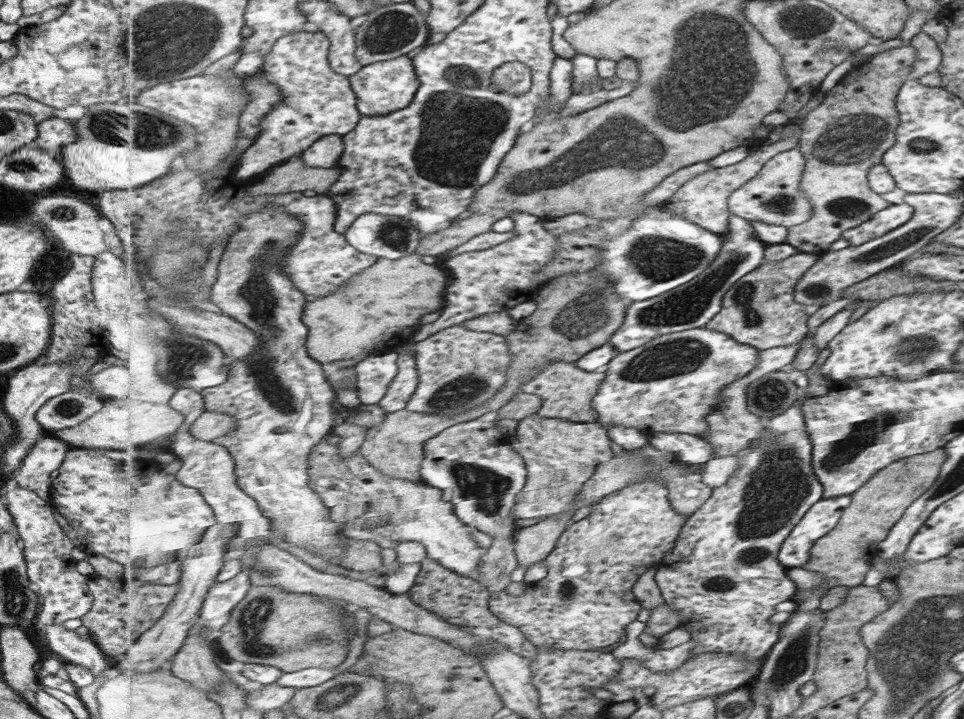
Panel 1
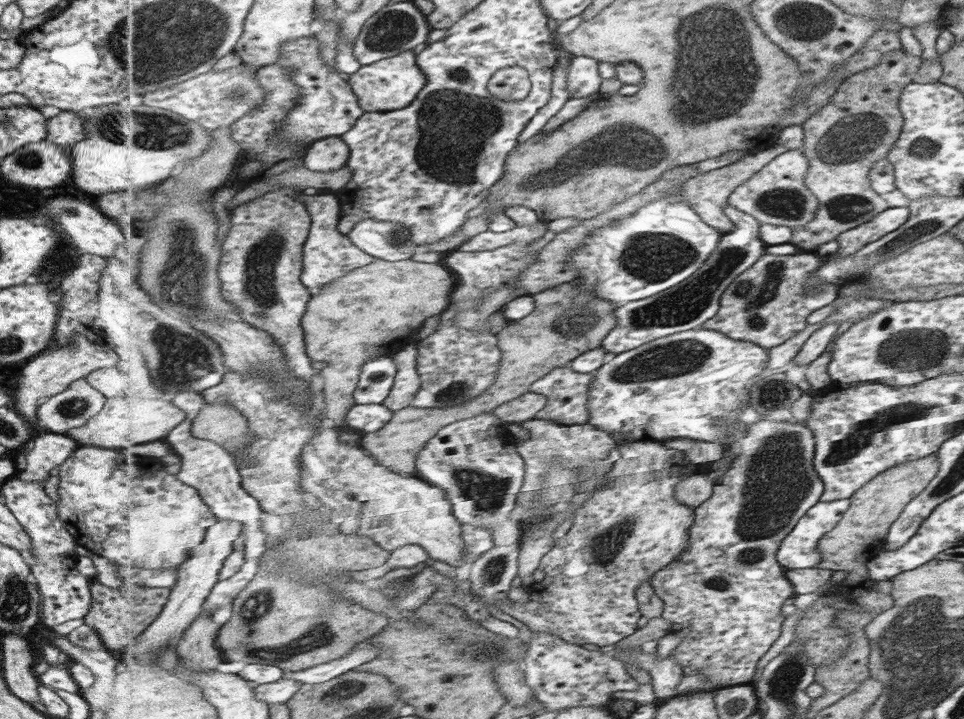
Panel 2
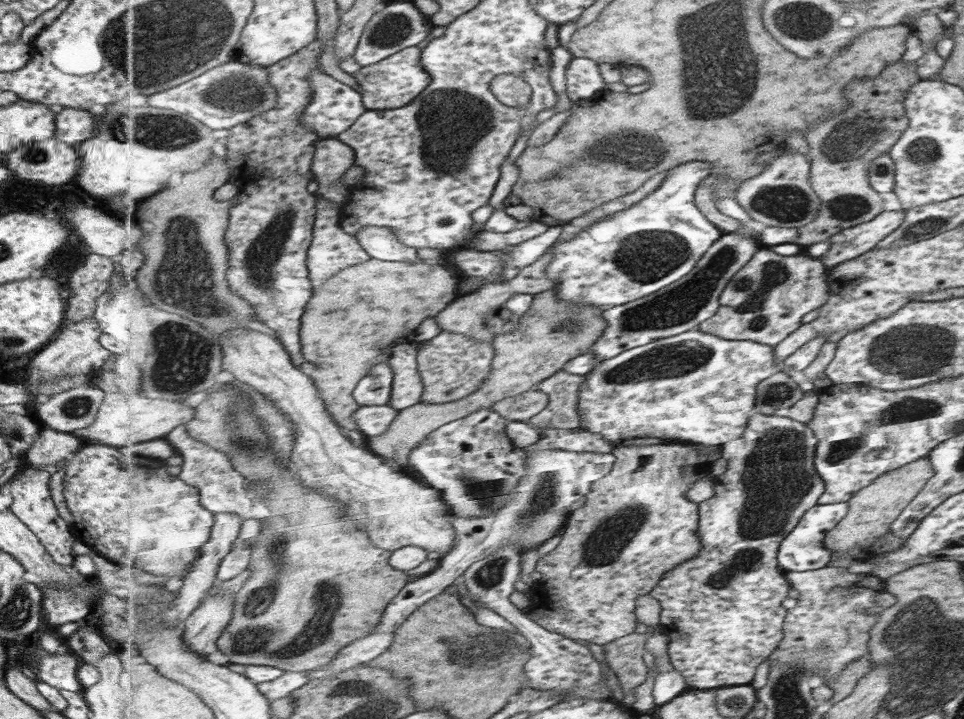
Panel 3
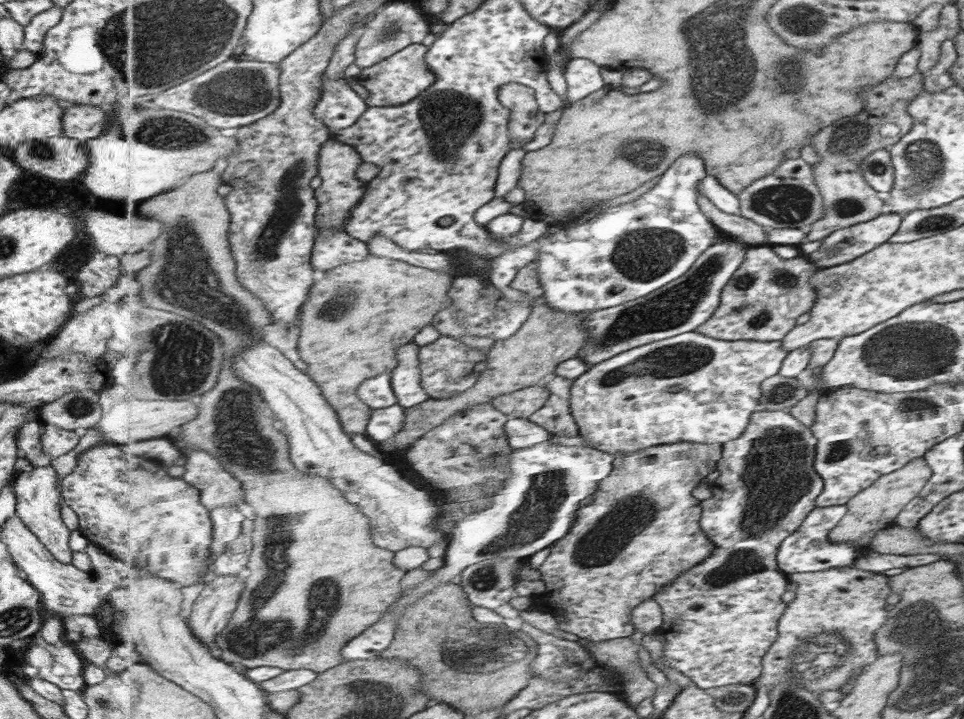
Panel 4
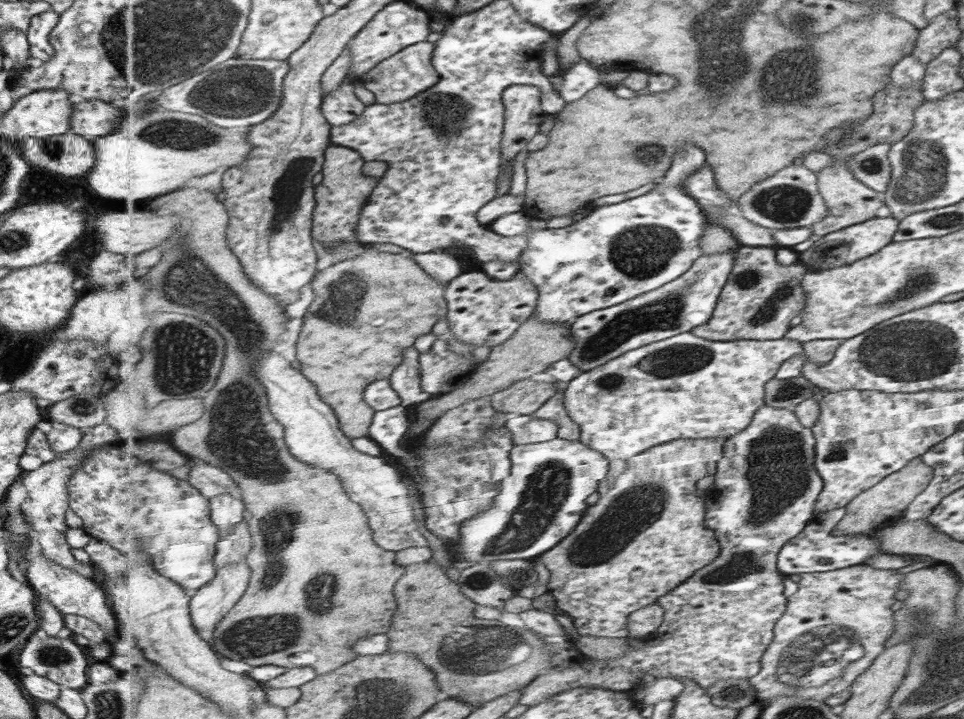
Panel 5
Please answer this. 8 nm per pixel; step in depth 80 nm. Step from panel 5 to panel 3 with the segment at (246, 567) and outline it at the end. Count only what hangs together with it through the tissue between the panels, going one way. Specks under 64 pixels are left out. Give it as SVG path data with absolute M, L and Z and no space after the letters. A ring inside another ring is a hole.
M218 584L186 620L183 638L193 652L211 662L227 665L229 658L219 649L218 640L232 621L236 594L220 593L217 589Z

